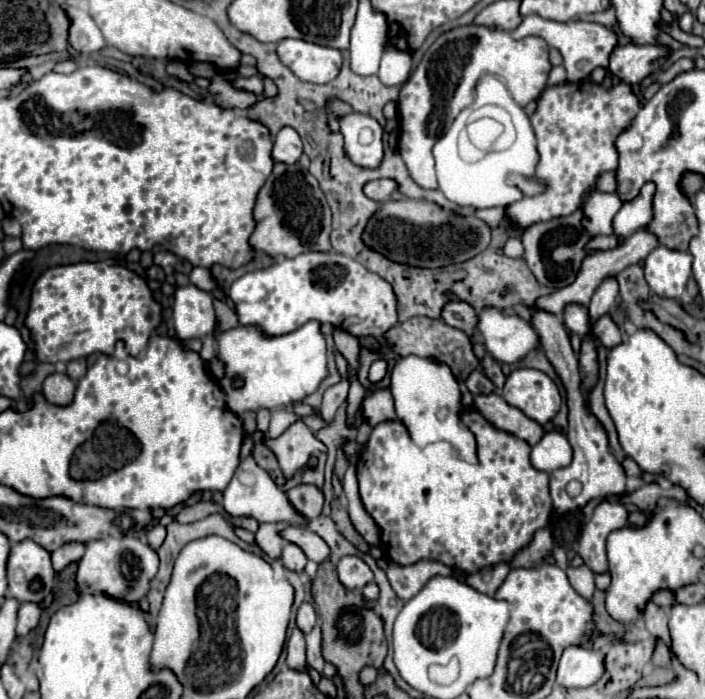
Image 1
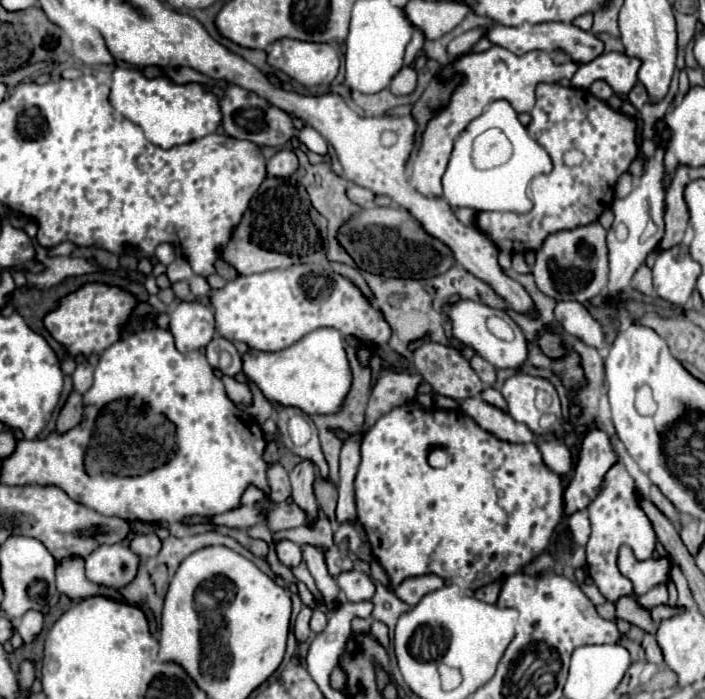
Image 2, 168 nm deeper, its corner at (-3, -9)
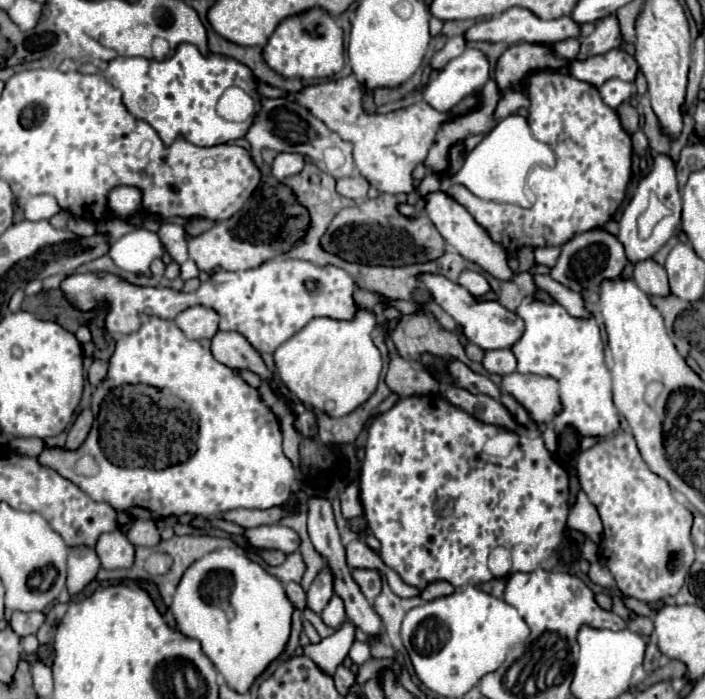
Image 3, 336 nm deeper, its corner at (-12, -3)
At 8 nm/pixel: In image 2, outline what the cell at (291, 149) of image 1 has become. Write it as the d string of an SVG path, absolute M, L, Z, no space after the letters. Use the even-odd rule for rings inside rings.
M279 150L267 164L267 172L269 176L291 176L295 170L297 170L299 162L297 162L297 156L293 150Z

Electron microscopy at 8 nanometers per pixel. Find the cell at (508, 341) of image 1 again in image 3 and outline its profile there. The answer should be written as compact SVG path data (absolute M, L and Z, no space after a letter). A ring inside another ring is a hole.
M424 274L420 276L420 282L426 284L426 288L430 288L434 300L460 324L464 336L480 346L482 350L498 350L498 348L512 348L524 334L524 322L518 314L506 310L502 304L498 304L496 300L476 300L468 290L464 290L460 284L450 282L444 276L438 274ZM506 318L512 320L512 324L506 324Z

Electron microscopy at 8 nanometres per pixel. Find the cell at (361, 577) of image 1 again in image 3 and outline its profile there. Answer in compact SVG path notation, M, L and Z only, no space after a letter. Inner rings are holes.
M352 570L352 578L360 586L366 600L372 604L374 598L380 594L380 588L382 588L380 574L376 570Z

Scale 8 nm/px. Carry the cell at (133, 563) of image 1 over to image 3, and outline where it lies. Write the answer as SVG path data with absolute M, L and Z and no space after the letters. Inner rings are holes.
M120 530L102 534L96 544L96 552L102 562L102 568L106 570L130 568L134 564L134 546Z

